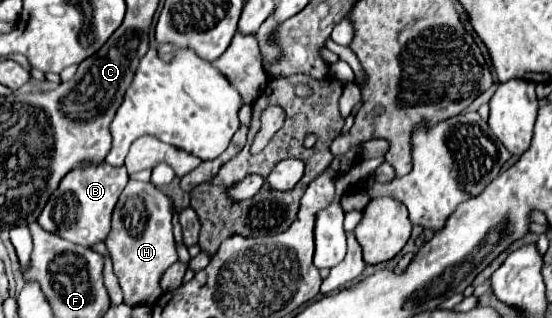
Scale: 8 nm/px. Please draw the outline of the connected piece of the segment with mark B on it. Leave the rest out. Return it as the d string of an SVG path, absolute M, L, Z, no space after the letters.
M106 162L98 166L84 166L84 170L72 170L66 174L58 186L58 190L50 196L46 202L38 224L46 232L54 232L64 240L70 240L74 244L82 244L86 248L104 242L110 234L110 222L112 222L112 210L116 206L118 196L122 194L124 186L128 182L128 172L124 166L114 168Z

